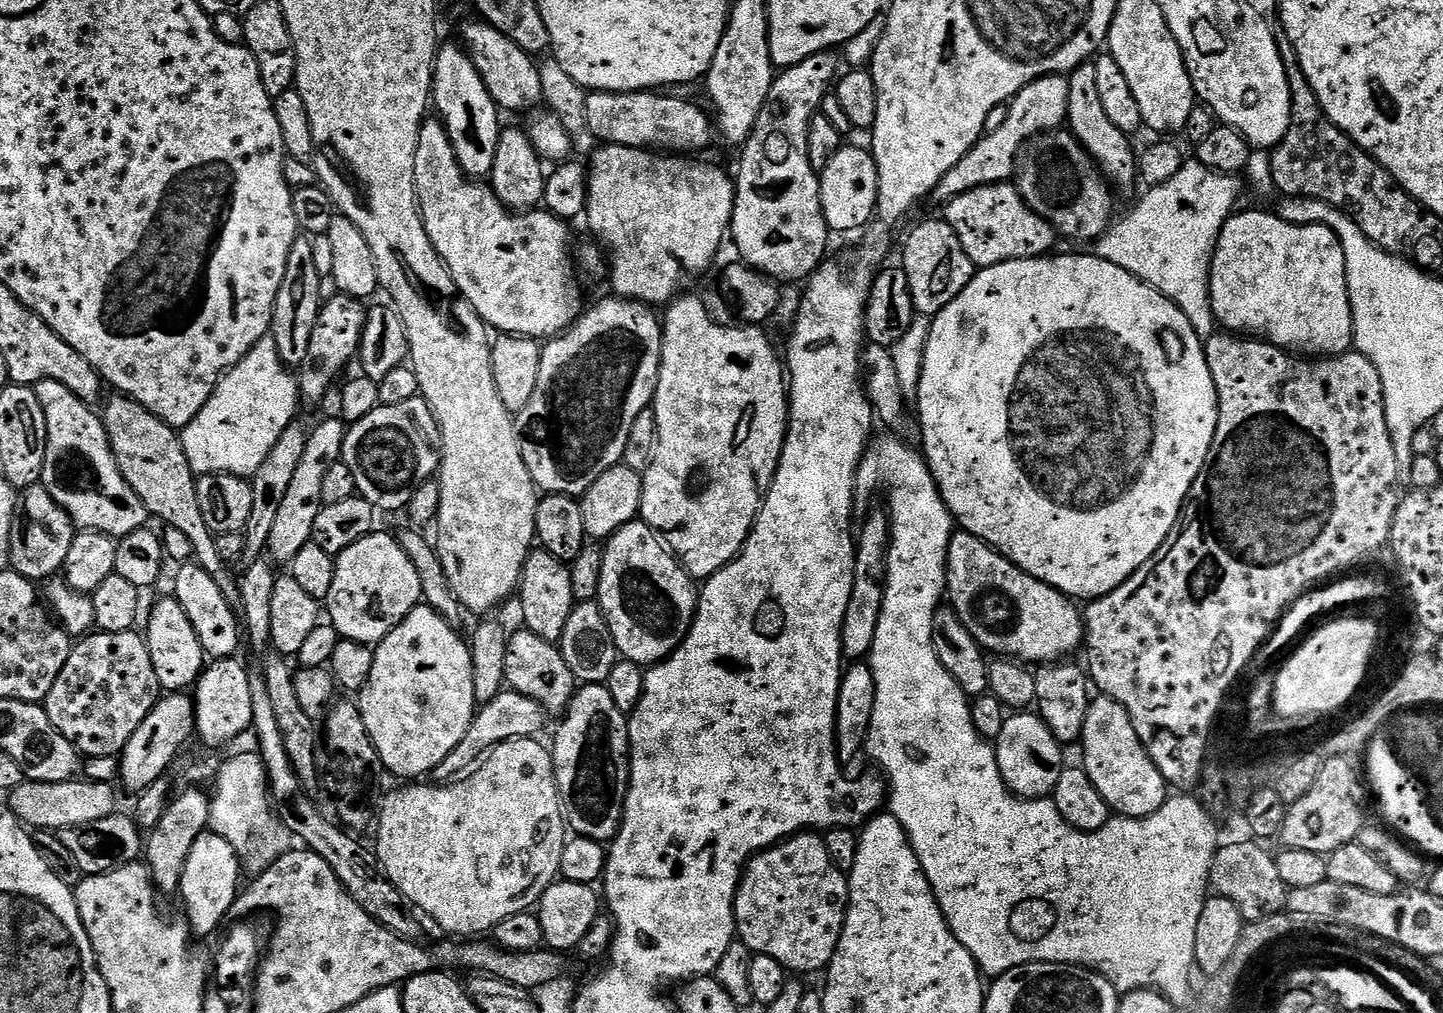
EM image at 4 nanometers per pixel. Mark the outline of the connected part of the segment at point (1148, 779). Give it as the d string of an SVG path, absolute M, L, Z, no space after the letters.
M1097 695L1089 703L1083 744L1082 767L1116 816L1131 816L1134 820L1141 820L1164 805L1170 795L1170 785L1162 778L1158 766L1154 766L1138 734L1134 734L1132 720L1121 704L1102 695Z

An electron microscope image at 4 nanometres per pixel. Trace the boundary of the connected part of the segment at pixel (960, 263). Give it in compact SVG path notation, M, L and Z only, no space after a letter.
M943 218L924 220L908 236L904 244L902 267L910 282L910 294L917 313L934 317L951 302L961 290L971 282L974 266L958 242L958 234Z

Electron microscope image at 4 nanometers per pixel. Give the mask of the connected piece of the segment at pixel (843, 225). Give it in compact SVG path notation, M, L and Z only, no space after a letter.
M841 146L819 173L819 178L822 214L833 233L856 232L873 223L878 202L878 166L867 147Z

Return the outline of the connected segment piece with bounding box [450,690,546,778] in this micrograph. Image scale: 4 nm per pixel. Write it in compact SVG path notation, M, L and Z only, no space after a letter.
M511 690L498 693L490 702L479 705L478 711L470 722L470 730L454 746L450 757L452 764L453 777L460 778L465 774L471 773L487 757L493 748L499 744L504 744L508 740L526 740L539 737L540 731L544 728L546 713L534 698L526 698L526 694L518 694Z

